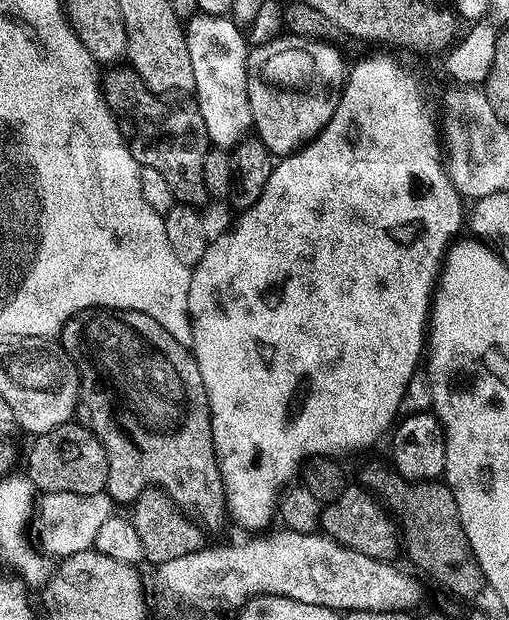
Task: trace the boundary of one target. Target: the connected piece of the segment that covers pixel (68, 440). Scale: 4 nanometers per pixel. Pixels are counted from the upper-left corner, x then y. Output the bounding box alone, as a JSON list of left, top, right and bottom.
[25,424,109,497]

